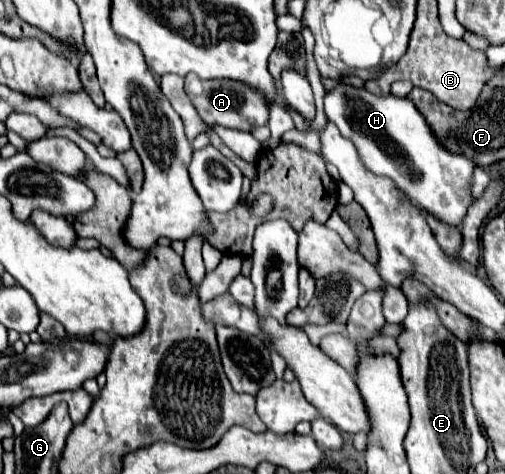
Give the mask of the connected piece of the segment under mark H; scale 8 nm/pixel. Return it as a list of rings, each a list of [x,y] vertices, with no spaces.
[[[340,85],[332,93],[326,93],[324,109],[328,121],[336,123],[340,133],[356,143],[362,161],[372,173],[390,177],[418,209],[432,213],[448,225],[460,227],[474,199],[470,193],[474,165],[466,157],[448,153],[432,137],[432,129],[428,129],[428,123],[420,117],[412,101],[394,95],[376,97],[366,89]]]

